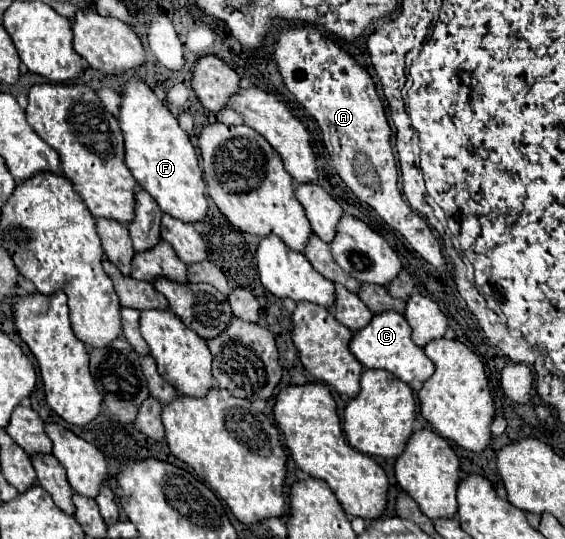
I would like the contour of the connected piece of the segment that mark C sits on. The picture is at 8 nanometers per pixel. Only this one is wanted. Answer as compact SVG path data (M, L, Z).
M384 311L376 317L372 317L372 321L364 329L354 333L350 351L364 365L364 369L390 371L394 377L398 377L404 383L410 383L414 379L424 383L434 373L434 363L426 357L422 347L414 345L414 341L410 339L410 333L412 331L410 331L410 325L406 323L404 315L400 315L396 311Z

